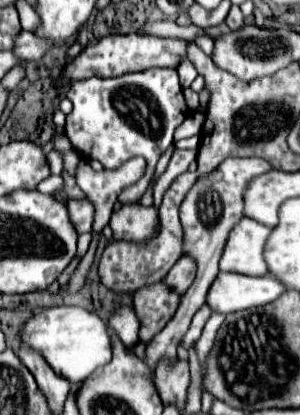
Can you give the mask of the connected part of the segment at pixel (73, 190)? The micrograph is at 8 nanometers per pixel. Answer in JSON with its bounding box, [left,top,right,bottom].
[54,172,84,204]

